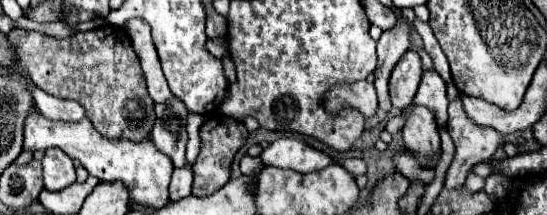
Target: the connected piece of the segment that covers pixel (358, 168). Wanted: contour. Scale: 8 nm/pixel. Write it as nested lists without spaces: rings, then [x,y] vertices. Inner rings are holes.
[[[343,159],[341,165],[351,173],[351,175],[363,175],[367,171],[367,165],[363,163],[363,159]]]

